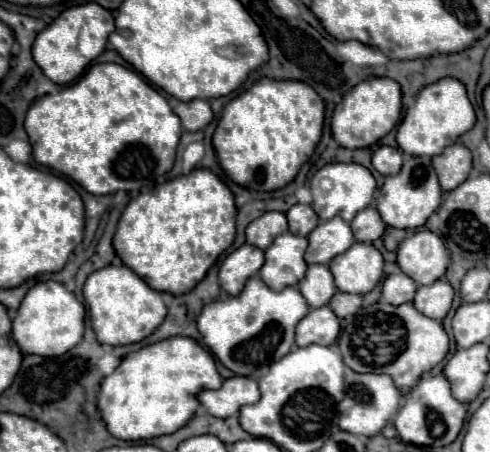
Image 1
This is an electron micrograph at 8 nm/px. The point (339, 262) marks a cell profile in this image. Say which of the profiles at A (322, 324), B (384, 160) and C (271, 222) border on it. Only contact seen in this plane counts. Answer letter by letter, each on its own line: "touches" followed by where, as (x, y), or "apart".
A: apart
B: apart
C: apart

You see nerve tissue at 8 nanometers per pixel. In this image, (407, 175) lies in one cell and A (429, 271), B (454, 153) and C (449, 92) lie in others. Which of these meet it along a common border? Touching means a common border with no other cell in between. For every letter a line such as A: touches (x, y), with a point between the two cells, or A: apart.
A: touches (416, 229)
B: touches (436, 175)
C: touches (417, 155)

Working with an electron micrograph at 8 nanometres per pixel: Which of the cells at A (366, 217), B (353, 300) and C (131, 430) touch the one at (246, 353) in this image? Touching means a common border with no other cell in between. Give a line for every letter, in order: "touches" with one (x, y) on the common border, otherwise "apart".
A: apart
B: apart
C: touches (210, 351)

